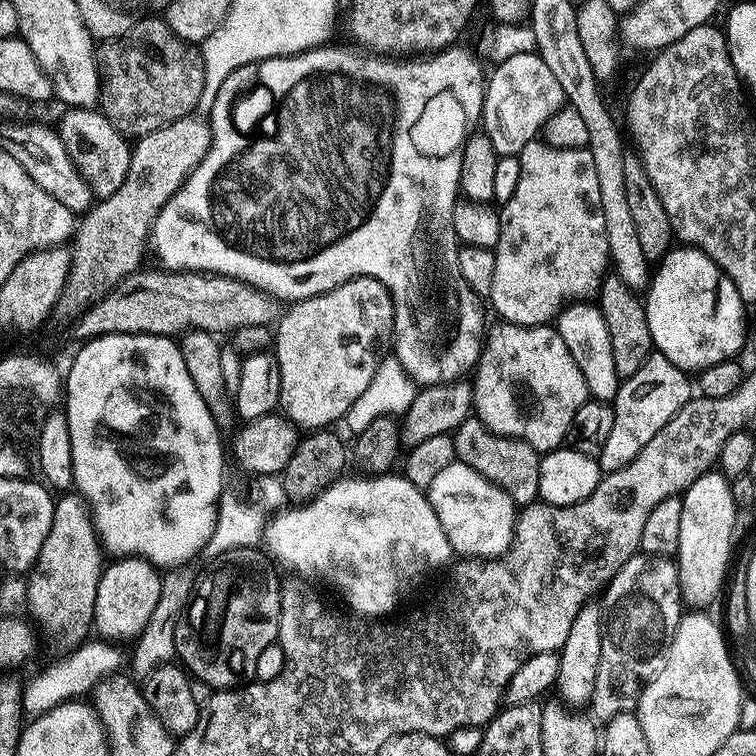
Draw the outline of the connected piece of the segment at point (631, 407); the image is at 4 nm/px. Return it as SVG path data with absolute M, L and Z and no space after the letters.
M653 351L642 362L640 369L621 383L612 404L614 427L598 457L601 473L622 470L622 466L634 462L642 446L646 446L646 442L650 442L650 438L654 438L654 434L658 434L658 430L662 430L662 426L666 426L666 422L670 422L670 418L674 418L674 414L678 414L678 410L682 410L682 406L686 406L693 396L694 384L689 373L674 366L674 362L661 352Z

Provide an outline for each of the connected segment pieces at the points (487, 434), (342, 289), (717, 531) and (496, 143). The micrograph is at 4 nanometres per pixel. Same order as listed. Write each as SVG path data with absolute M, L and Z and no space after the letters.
M478 418L463 420L454 433L456 442L456 460L470 466L470 470L478 470L482 478L494 482L504 492L508 492L518 506L537 503L538 470L541 453L536 451L525 440L515 440L513 436L499 436L492 432Z
M368 276L356 277L346 282L344 285L338 286L329 292L322 293L321 296L312 296L308 300L301 300L293 303L292 308L283 313L279 322L274 328L274 355L278 362L278 370L280 371L280 402L279 411L283 413L288 420L296 425L300 430L324 430L337 420L343 421L344 415L350 410L350 406L354 402L354 398L358 398L358 394L362 394L362 390L366 390L366 386L370 386L370 378L374 378L374 370L380 365L382 359L382 351L380 347L383 344L391 345L394 340L394 313L390 303L388 288L382 286L382 282L378 282L374 278Z
M719 470L701 473L682 494L682 530L678 530L680 545L674 560L680 570L680 595L692 603L689 605L708 606L704 604L710 603L716 595L719 597L725 587L730 572L728 559L734 549L731 530L736 509L729 477Z
M535 51L514 54L510 58L499 61L496 69L490 72L484 86L484 111L482 113L483 135L487 136L490 146L496 151L497 157L519 156L520 151L529 142L541 135L544 123L559 108L565 107L564 91L558 86L558 78L546 67L546 62L537 56Z

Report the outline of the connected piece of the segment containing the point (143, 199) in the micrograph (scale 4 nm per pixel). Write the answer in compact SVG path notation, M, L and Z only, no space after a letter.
M203 115L183 116L150 134L139 137L131 145L132 157L130 170L126 170L126 178L122 178L122 186L114 190L114 194L97 199L95 204L77 223L74 239L71 241L72 265L66 278L66 286L55 311L64 316L74 318L95 300L100 300L116 285L122 283L130 273L141 267L140 259L144 256L144 248L149 247L152 227L158 214L172 200L172 195L179 192L189 174L202 162L202 158L212 145L212 125Z

